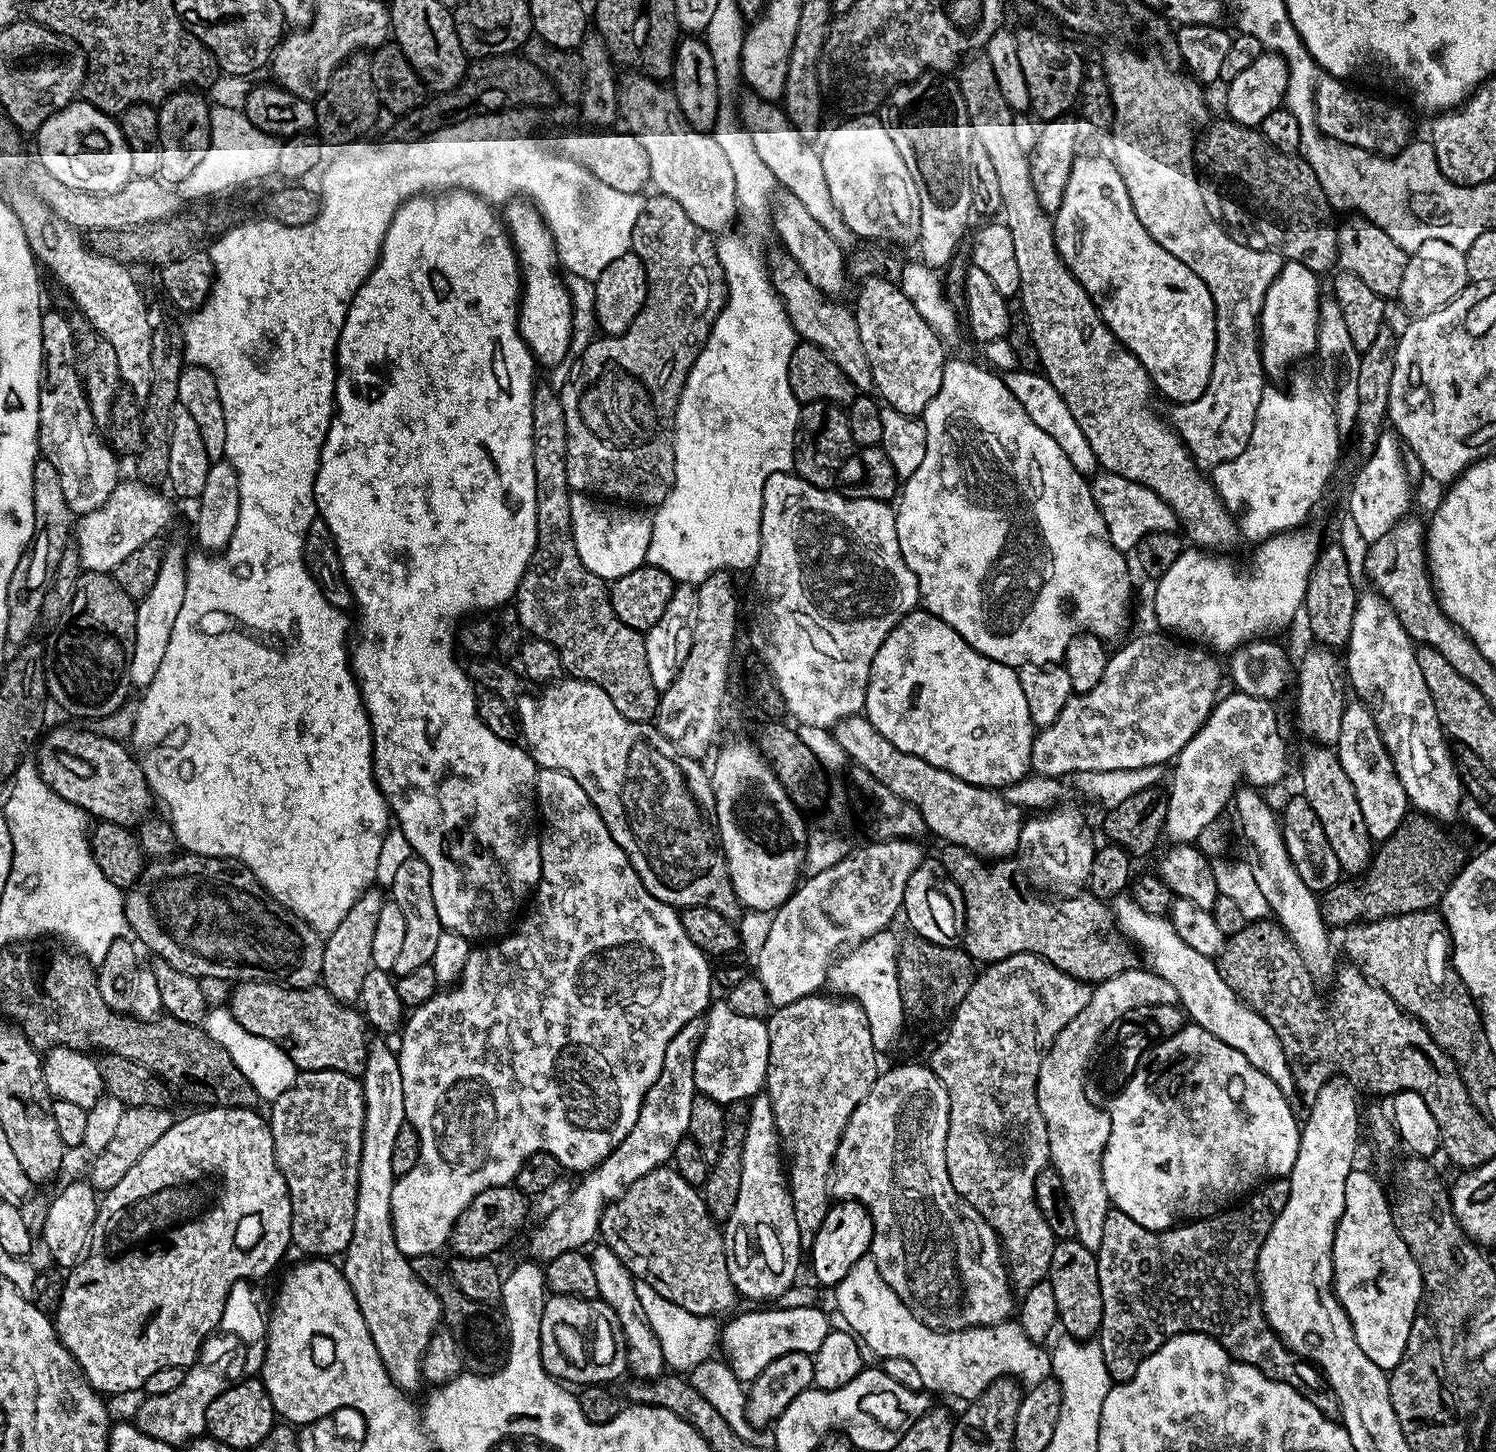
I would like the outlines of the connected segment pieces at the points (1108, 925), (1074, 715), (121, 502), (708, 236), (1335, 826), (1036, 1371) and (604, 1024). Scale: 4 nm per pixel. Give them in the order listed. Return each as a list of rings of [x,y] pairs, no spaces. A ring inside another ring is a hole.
[[[957,844],[941,847],[938,863],[962,890],[962,947],[973,961],[987,966],[1014,954],[1034,954],[1058,966],[1075,980],[1093,986],[1137,967],[1137,949],[1122,935],[1105,901],[1083,894],[1069,900],[1043,900],[1028,889],[1028,876],[1012,858],[989,862]]]
[[[1155,631],[1136,636],[1133,640],[1125,639],[1119,645],[1121,648],[1109,655],[1106,670],[1102,678],[1098,678],[1098,686],[1072,695],[1066,706],[1062,706],[1062,714],[1058,714],[1050,726],[1039,729],[1033,735],[1033,773],[1066,778],[1085,772],[1129,772],[1135,768],[1164,766],[1167,760],[1168,763],[1175,761],[1190,738],[1207,725],[1208,715],[1216,707],[1222,692],[1221,661],[1219,664],[1215,660],[1217,657],[1203,647],[1181,642],[1163,631]]]
[[[131,479],[117,484],[114,494],[110,494],[102,508],[75,521],[74,543],[84,570],[115,573],[118,562],[123,562],[138,546],[157,539],[160,531],[171,522],[172,504],[162,493],[156,492],[160,490],[139,479]]]
[[[652,194],[652,197],[649,195],[644,202],[644,209],[642,209],[641,214],[638,216],[637,225],[634,226],[633,238],[631,251],[636,253],[636,257],[642,262],[642,266],[646,270],[646,278],[648,279],[648,293],[646,294],[646,302],[642,306],[642,310],[638,314],[638,318],[634,318],[634,322],[630,327],[623,332],[620,336],[606,336],[601,335],[599,338],[593,338],[588,345],[584,347],[584,351],[579,353],[578,359],[580,360],[576,364],[576,369],[568,376],[568,381],[564,385],[559,385],[558,391],[560,394],[560,401],[562,402],[562,410],[566,414],[566,434],[568,435],[568,445],[566,446],[566,478],[568,479],[569,489],[576,494],[591,494],[596,498],[603,498],[608,502],[627,502],[632,506],[648,506],[644,504],[652,504],[651,506],[659,506],[662,501],[664,501],[667,496],[670,494],[670,490],[674,486],[674,433],[676,430],[676,407],[680,401],[680,395],[684,389],[684,383],[688,378],[688,372],[694,366],[694,362],[698,358],[698,354],[702,350],[702,346],[706,342],[706,338],[710,334],[710,330],[714,326],[714,322],[718,318],[718,314],[724,308],[724,301],[728,298],[728,283],[724,281],[724,267],[722,262],[718,258],[716,253],[717,241],[714,239],[713,233],[706,231],[702,226],[698,226],[694,222],[694,218],[690,218],[690,214],[686,214],[686,210],[682,210],[682,206],[678,206],[678,202],[674,202],[674,198],[666,198],[659,194]]]
[[[1311,746],[1304,752],[1304,769],[1300,772],[1299,791],[1310,802],[1314,814],[1318,814],[1318,822],[1322,822],[1322,830],[1326,830],[1326,839],[1334,854],[1338,854],[1338,862],[1345,873],[1363,873],[1374,860],[1374,841],[1366,830],[1366,818],[1362,818],[1362,806],[1358,806],[1358,794],[1354,794],[1354,786],[1350,786],[1350,778],[1346,778],[1346,770],[1342,770],[1340,759],[1328,746]]]
[[[871,1258],[854,1262],[854,1266],[850,1266],[850,1274],[846,1274],[846,1278],[842,1278],[842,1282],[835,1285],[834,1292],[836,1308],[845,1320],[844,1324],[855,1333],[860,1344],[869,1348],[876,1358],[906,1358],[918,1370],[924,1388],[929,1393],[945,1392],[948,1396],[957,1396],[958,1399],[964,1400],[963,1402],[971,1402],[1001,1378],[1015,1378],[1021,1385],[1031,1386],[1052,1376],[1049,1349],[1032,1341],[1020,1328],[1019,1323],[1005,1322],[989,1328],[964,1328],[960,1332],[935,1332],[930,1326],[914,1318],[902,1298],[898,1298],[898,1294],[894,1294],[890,1286],[886,1286],[882,1274],[878,1272],[878,1266]]]
[[[540,768],[536,773],[536,802],[542,821],[540,833],[540,882],[536,886],[532,909],[507,934],[495,942],[473,947],[459,980],[451,990],[437,991],[422,1005],[411,1009],[412,1017],[402,1024],[404,1037],[400,1040],[400,1069],[402,1070],[402,1098],[404,1118],[420,1139],[420,1161],[406,1175],[393,1183],[390,1210],[392,1229],[398,1250],[409,1258],[418,1254],[439,1253],[440,1247],[452,1238],[452,1227],[458,1214],[482,1194],[482,1190],[511,1185],[526,1158],[535,1152],[548,1152],[558,1158],[561,1169],[573,1168],[584,1174],[607,1158],[619,1146],[638,1119],[639,1108],[647,1091],[653,1086],[662,1070],[666,1046],[688,1022],[699,1017],[709,1007],[714,991],[713,965],[682,930],[680,912],[671,904],[663,904],[638,878],[630,858],[614,842],[606,822],[592,804],[592,799],[569,772],[560,768]]]

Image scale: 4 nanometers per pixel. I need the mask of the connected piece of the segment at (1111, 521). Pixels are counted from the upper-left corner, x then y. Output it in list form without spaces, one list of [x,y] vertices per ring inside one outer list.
[[[1097,471],[1096,477],[1091,477],[1090,487],[1092,489],[1092,497],[1098,506],[1098,510],[1102,514],[1102,518],[1106,522],[1106,530],[1108,531],[1108,540],[1115,548],[1125,554],[1131,553],[1136,547],[1136,543],[1142,538],[1146,538],[1146,534],[1151,532],[1176,532],[1178,521],[1176,511],[1171,508],[1162,498],[1158,498],[1158,494],[1154,490],[1150,490],[1146,486],[1142,486],[1138,482],[1130,482],[1126,478],[1122,478],[1113,472]]]

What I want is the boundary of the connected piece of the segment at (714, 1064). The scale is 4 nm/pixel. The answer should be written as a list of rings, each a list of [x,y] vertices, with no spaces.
[[[726,1002],[715,1004],[713,1003],[707,1009],[704,1032],[701,1035],[701,1042],[697,1046],[697,1054],[694,1058],[694,1082],[697,1093],[714,1098],[725,1106],[751,1101],[753,1096],[761,1095],[768,1079],[770,1038],[768,1037],[767,1023],[759,1016],[734,1014],[734,1010]]]

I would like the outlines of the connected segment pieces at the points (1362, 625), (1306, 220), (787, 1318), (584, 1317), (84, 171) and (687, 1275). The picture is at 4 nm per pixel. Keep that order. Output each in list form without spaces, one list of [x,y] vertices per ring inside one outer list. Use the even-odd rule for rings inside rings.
[[[1367,591],[1358,595],[1346,645],[1347,683],[1352,683],[1353,690],[1364,696],[1380,699],[1374,704],[1376,725],[1385,746],[1392,753],[1394,770],[1406,790],[1409,805],[1417,813],[1449,822],[1460,808],[1460,799],[1466,796],[1453,749],[1438,722],[1434,698],[1430,690],[1426,690],[1426,678],[1422,678],[1422,669],[1418,667],[1414,641],[1408,637],[1402,622],[1398,622],[1394,610],[1380,593]]]
[[[1227,118],[1213,122],[1209,123],[1211,126],[1202,142],[1204,154],[1220,173],[1234,176],[1246,186],[1253,204],[1257,207],[1258,232],[1263,240],[1261,243],[1269,251],[1278,253],[1283,261],[1298,262],[1314,273],[1323,274],[1332,266],[1334,268],[1338,262],[1337,227],[1335,223],[1332,224],[1334,210],[1308,160],[1295,153],[1288,155],[1276,150],[1270,142],[1266,142],[1259,129],[1244,127]]]
[[[760,1306],[757,1312],[740,1312],[718,1332],[718,1348],[728,1369],[741,1382],[751,1382],[778,1358],[786,1354],[812,1356],[822,1346],[828,1332],[828,1316],[820,1306],[801,1306],[784,1309],[779,1306]]]
[[[549,1295],[548,1301],[544,1304],[540,1327],[540,1357],[544,1363],[544,1369],[551,1376],[569,1385],[598,1384],[604,1386],[612,1382],[608,1380],[616,1380],[620,1375],[625,1375],[626,1356],[622,1351],[621,1341],[618,1339],[618,1325],[614,1310],[610,1310],[610,1306],[606,1306],[599,1298],[583,1300],[578,1296]]]
[[[73,102],[65,106],[60,112],[54,113],[35,133],[34,139],[40,147],[38,160],[44,165],[54,178],[64,182],[66,186],[80,191],[112,192],[126,186],[133,178],[130,166],[130,150],[124,141],[124,135],[119,123],[109,113],[100,112],[87,102]]]
[[[663,1166],[643,1174],[634,1182],[626,1194],[607,1203],[601,1214],[599,1239],[603,1247],[614,1250],[618,1258],[628,1267],[636,1280],[646,1282],[670,1302],[690,1310],[690,1314],[715,1317],[738,1300],[736,1287],[732,1284],[728,1269],[728,1248],[721,1225],[713,1220],[706,1210],[701,1189],[686,1182],[675,1168]]]

